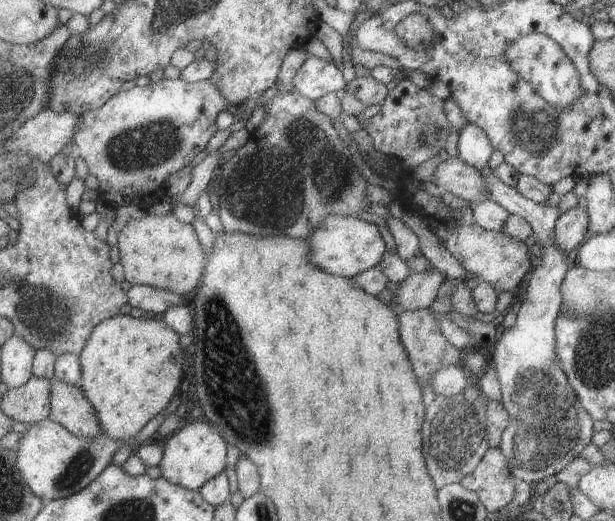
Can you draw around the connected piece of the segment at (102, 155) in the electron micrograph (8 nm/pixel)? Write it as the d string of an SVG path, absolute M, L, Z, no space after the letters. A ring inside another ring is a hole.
M164 78L152 81L148 86L118 91L100 108L78 115L72 142L76 155L84 158L89 166L89 174L100 180L102 204L114 208L136 205L147 212L153 203L167 194L166 178L188 166L194 156L208 146L208 141L218 130L217 116L229 109L233 107L210 79L188 84L182 78Z

